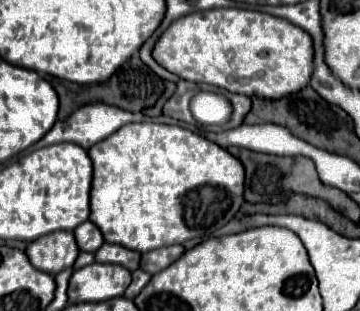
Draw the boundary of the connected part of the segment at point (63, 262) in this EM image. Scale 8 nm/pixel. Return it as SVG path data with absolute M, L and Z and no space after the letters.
M71 231L65 233L49 233L31 241L25 249L29 261L45 273L57 275L59 271L71 267L79 255L79 247Z

